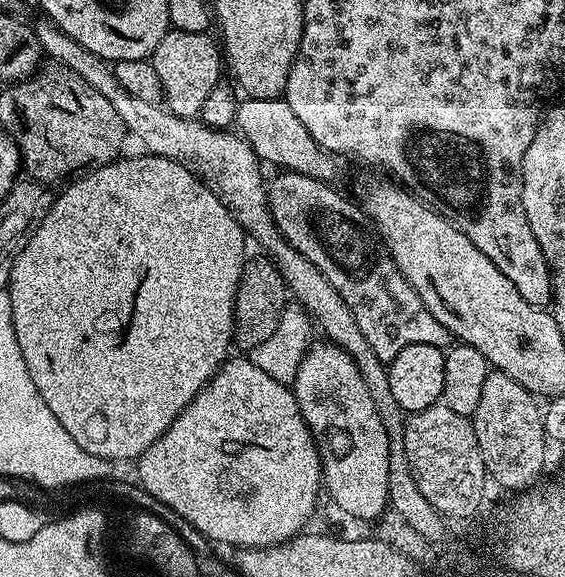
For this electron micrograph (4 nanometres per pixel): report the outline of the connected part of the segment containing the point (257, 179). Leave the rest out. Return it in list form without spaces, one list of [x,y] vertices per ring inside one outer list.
[[[43,16],[40,19],[40,22],[37,22],[35,26],[35,35],[44,55],[52,63],[77,72],[77,76],[81,76],[81,80],[94,84],[109,98],[113,98],[118,116],[124,120],[125,126],[131,132],[141,134],[149,142],[149,146],[165,155],[166,159],[180,163],[198,175],[207,187],[214,191],[232,210],[232,213],[237,214],[240,223],[248,224],[247,222],[249,222],[251,227],[259,227],[259,233],[255,238],[265,248],[264,253],[275,263],[282,274],[285,283],[290,287],[290,293],[294,297],[298,296],[295,298],[296,303],[309,314],[318,327],[321,326],[328,337],[326,339],[330,343],[340,346],[357,364],[358,371],[369,391],[369,396],[373,399],[373,406],[381,417],[381,424],[385,427],[386,435],[389,436],[389,450],[405,450],[407,414],[393,397],[386,363],[380,360],[380,357],[370,347],[369,342],[365,340],[361,328],[357,327],[356,317],[345,304],[344,298],[325,280],[323,273],[307,258],[301,256],[276,230],[275,222],[271,218],[270,207],[267,204],[265,180],[263,182],[261,178],[259,168],[261,160],[253,152],[246,139],[227,130],[208,127],[193,118],[185,119],[169,112],[168,109],[156,102],[142,100],[135,93],[129,92],[121,84],[121,80],[117,80],[112,63],[97,56],[97,52],[89,52],[89,48],[77,44],[77,40],[73,40],[73,36],[61,32],[61,28],[57,28],[57,24],[52,22],[50,18]]]

